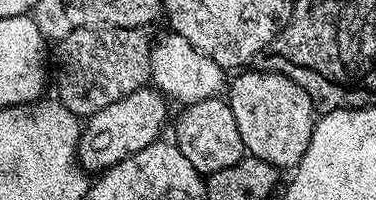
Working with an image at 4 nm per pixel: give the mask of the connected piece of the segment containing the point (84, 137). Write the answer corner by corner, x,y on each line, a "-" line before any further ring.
146,86
127,94
127,98
119,98
119,102
111,102
111,106
103,106
93,116
84,121
81,137
77,143
79,164
89,174
106,172
111,166
123,162
131,154
151,146
162,139
165,119
169,116
170,101
156,87

